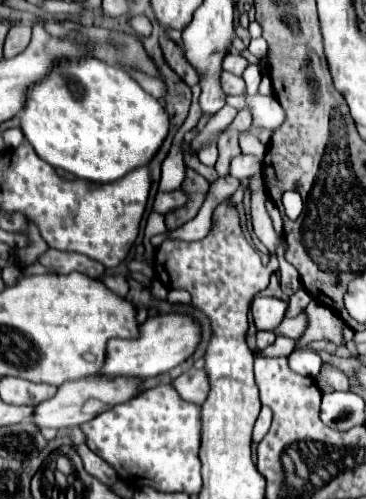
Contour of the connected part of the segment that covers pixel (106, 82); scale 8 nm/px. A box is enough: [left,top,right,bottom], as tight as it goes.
[20,56,170,182]

